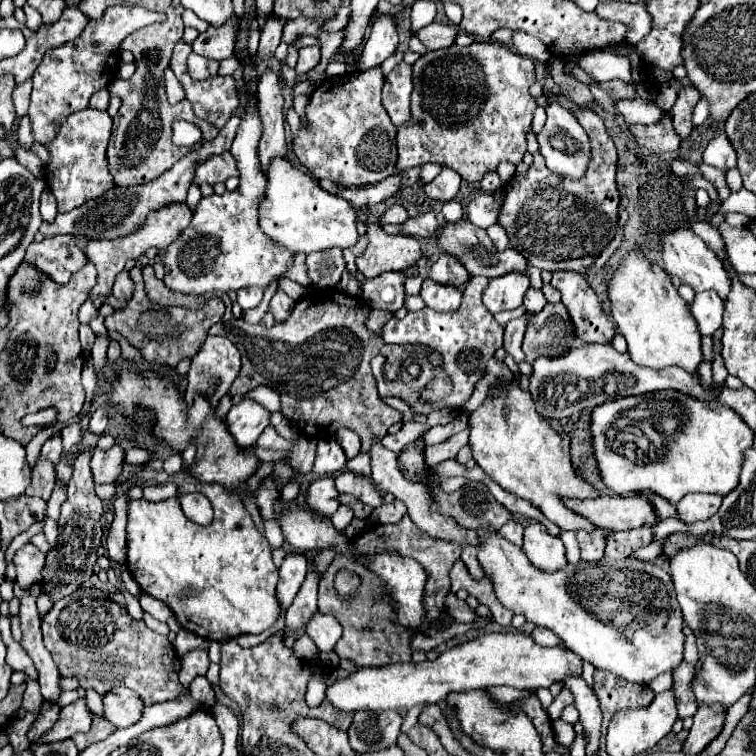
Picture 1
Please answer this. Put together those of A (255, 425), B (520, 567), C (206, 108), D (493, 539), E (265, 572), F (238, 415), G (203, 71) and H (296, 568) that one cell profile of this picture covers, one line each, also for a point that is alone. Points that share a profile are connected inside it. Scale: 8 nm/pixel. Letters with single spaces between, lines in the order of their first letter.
A F
B D
C
E
G
H

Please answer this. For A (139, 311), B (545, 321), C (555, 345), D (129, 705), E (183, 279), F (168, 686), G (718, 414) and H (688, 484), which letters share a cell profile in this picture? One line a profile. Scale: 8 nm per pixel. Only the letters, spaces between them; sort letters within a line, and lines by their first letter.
A
B C
D
E
F
G H

